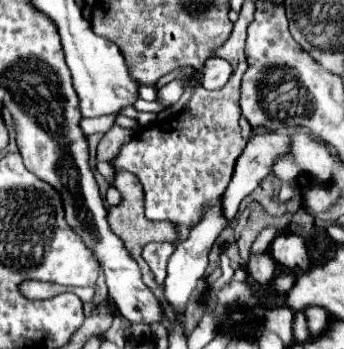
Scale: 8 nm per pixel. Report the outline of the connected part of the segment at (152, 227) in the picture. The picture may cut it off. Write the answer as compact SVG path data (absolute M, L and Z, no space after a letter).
M118 172L118 174L116 174L116 188L118 188L118 190L120 190L120 194L122 194L122 204L120 204L120 206L116 206L116 208L110 208L110 212L108 212L110 228L112 228L112 232L114 232L114 234L118 234L118 238L122 238L122 242L124 242L126 250L128 250L128 252L130 252L130 256L138 262L144 284L146 284L146 286L156 294L156 298L162 302L166 316L168 316L170 320L176 320L176 316L178 316L180 312L178 312L178 310L174 310L174 306L166 300L166 296L164 296L164 286L156 284L154 274L150 272L148 264L146 264L146 262L144 262L144 258L142 258L142 248L144 248L148 242L176 242L176 240L178 240L178 232L176 232L174 224L170 224L170 222L150 222L150 220L146 220L146 216L144 216L142 184L140 184L140 180L138 180L134 174L130 174L130 172Z

